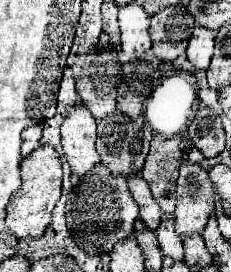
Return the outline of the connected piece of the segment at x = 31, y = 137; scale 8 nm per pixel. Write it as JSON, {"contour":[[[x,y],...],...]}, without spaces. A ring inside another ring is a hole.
{"contour":[[[38,125],[34,127],[28,127],[22,131],[22,155],[30,155],[34,149],[40,147],[40,137],[42,137],[42,129]]]}

